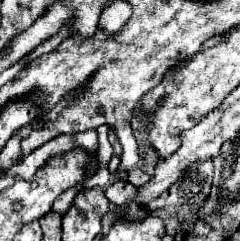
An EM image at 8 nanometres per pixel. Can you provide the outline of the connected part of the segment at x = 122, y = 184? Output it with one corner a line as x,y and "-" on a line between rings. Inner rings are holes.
116,180
104,190
104,196
108,198
108,202
116,206
126,206
126,202
131,202
136,198
137,193
138,188
126,180

